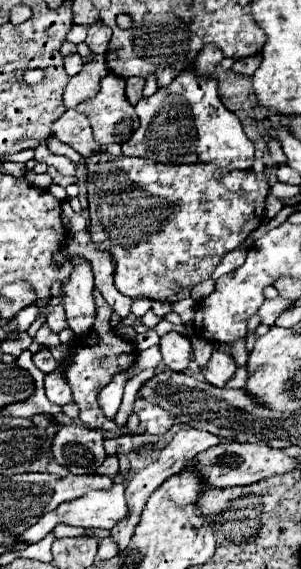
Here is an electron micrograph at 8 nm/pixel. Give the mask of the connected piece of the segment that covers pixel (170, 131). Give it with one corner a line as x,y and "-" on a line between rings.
184,71
172,85
142,99
136,105
140,127
122,143
122,153
170,165
212,163
216,167
250,169
254,163
254,143
244,135
238,117
222,105
216,87
214,79
196,77
194,73

